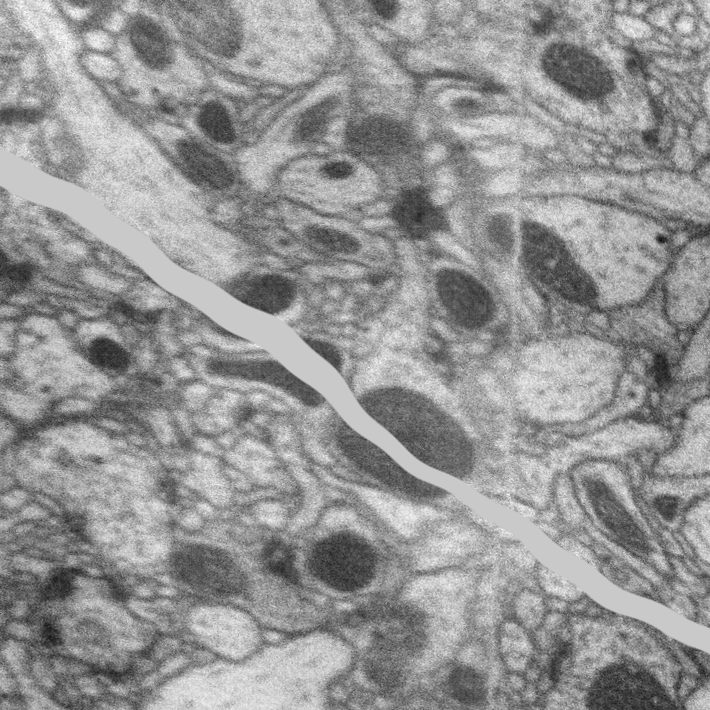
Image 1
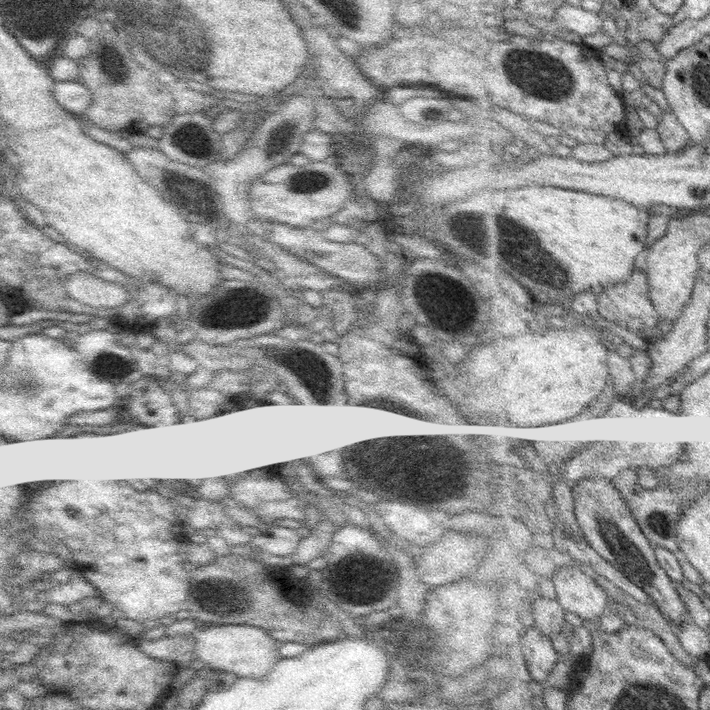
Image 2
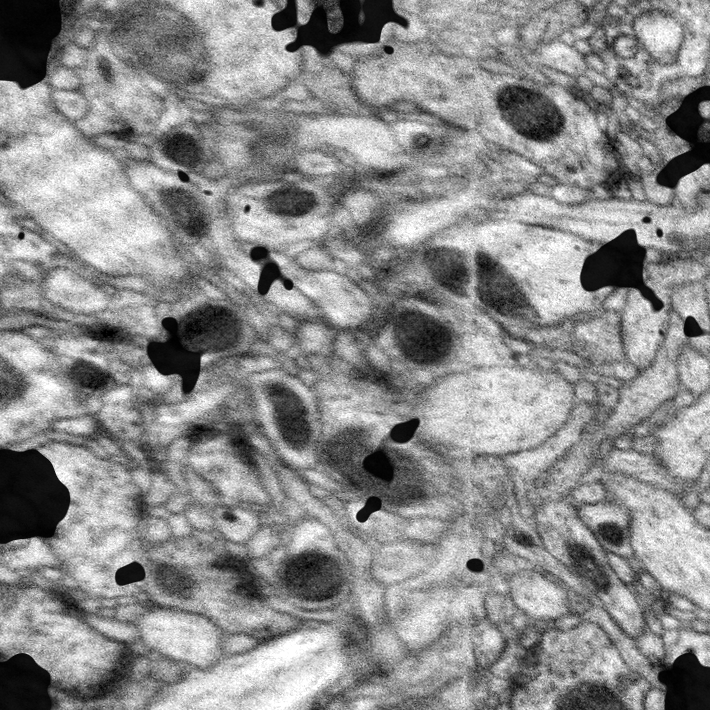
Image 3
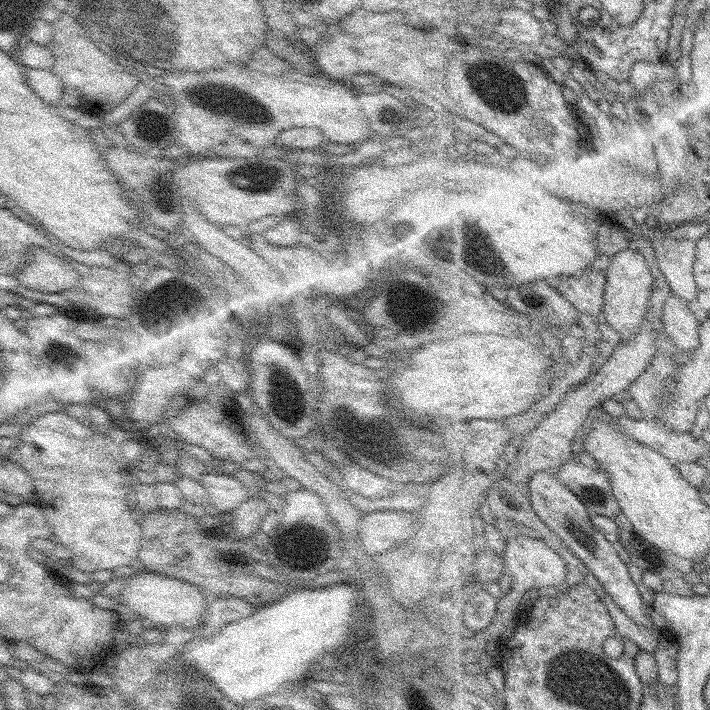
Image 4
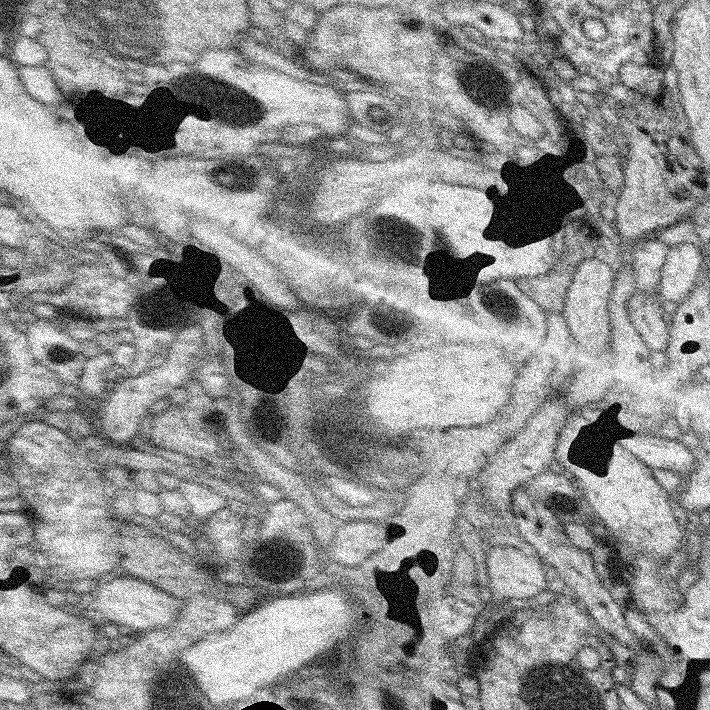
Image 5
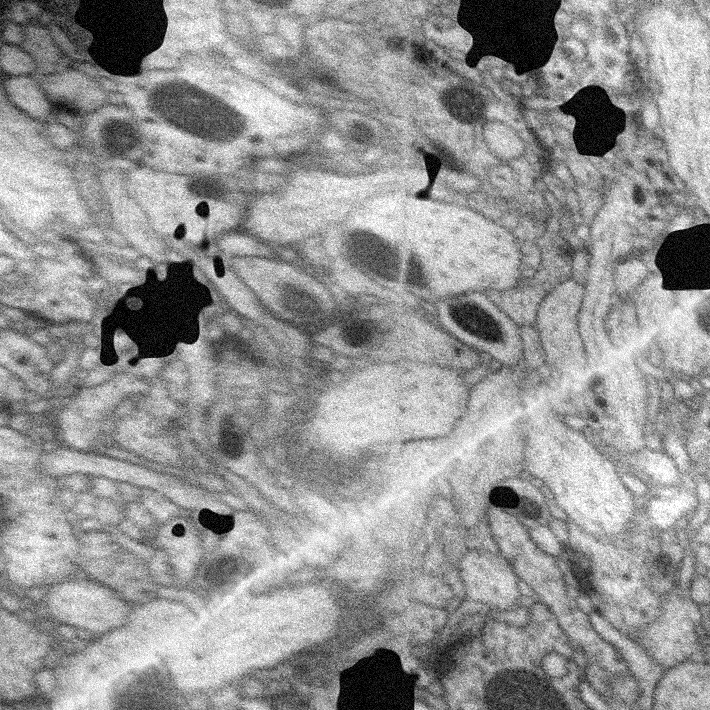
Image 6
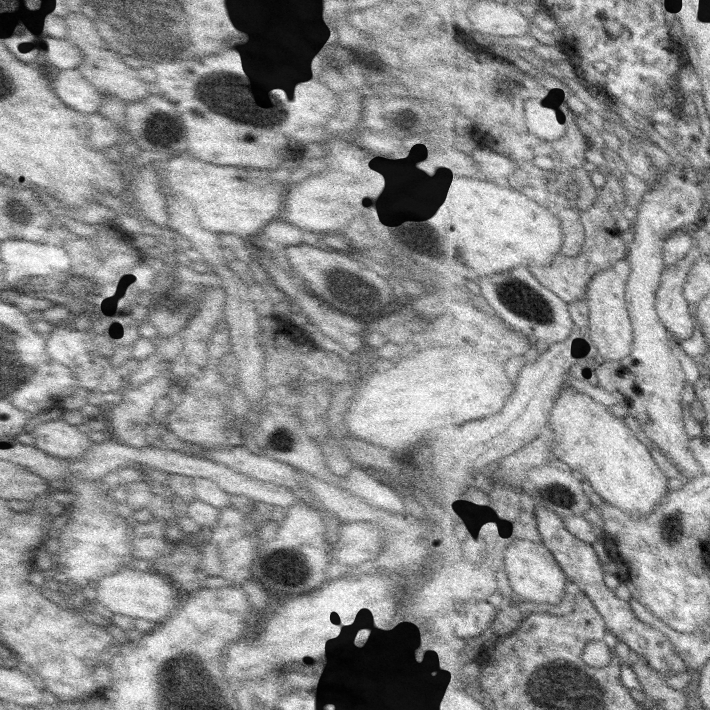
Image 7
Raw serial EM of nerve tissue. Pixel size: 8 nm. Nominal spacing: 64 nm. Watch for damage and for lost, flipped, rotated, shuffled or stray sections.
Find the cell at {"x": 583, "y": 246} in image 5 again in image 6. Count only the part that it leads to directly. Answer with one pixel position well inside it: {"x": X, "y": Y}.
{"x": 522, "y": 305}

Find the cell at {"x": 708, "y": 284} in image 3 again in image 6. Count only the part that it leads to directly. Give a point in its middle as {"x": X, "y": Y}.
{"x": 656, "y": 298}

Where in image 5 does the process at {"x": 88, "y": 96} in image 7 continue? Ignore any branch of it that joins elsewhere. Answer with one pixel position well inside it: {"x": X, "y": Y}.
{"x": 38, "y": 82}

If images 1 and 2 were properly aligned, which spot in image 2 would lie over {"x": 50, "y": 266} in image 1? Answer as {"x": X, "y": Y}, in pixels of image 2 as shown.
{"x": 42, "y": 284}

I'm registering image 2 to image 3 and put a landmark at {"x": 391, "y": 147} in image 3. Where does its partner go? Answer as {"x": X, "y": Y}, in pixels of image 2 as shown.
{"x": 403, "y": 123}

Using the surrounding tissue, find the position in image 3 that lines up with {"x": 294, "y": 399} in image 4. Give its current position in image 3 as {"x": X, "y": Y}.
{"x": 305, "y": 433}

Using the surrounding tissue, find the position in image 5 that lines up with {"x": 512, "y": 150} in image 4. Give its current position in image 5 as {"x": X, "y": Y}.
{"x": 498, "y": 147}

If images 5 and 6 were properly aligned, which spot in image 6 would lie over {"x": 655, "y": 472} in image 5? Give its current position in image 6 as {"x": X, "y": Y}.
{"x": 628, "y": 479}

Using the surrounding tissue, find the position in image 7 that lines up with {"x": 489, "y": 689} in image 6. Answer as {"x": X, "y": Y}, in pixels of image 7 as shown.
{"x": 534, "y": 679}

